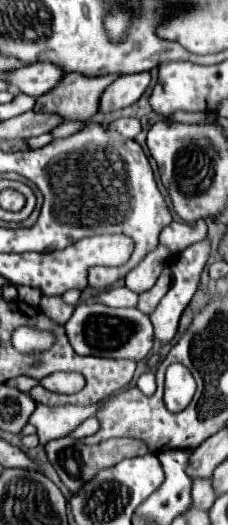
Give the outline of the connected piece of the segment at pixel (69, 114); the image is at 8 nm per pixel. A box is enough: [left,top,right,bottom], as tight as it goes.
[33,72,117,122]

